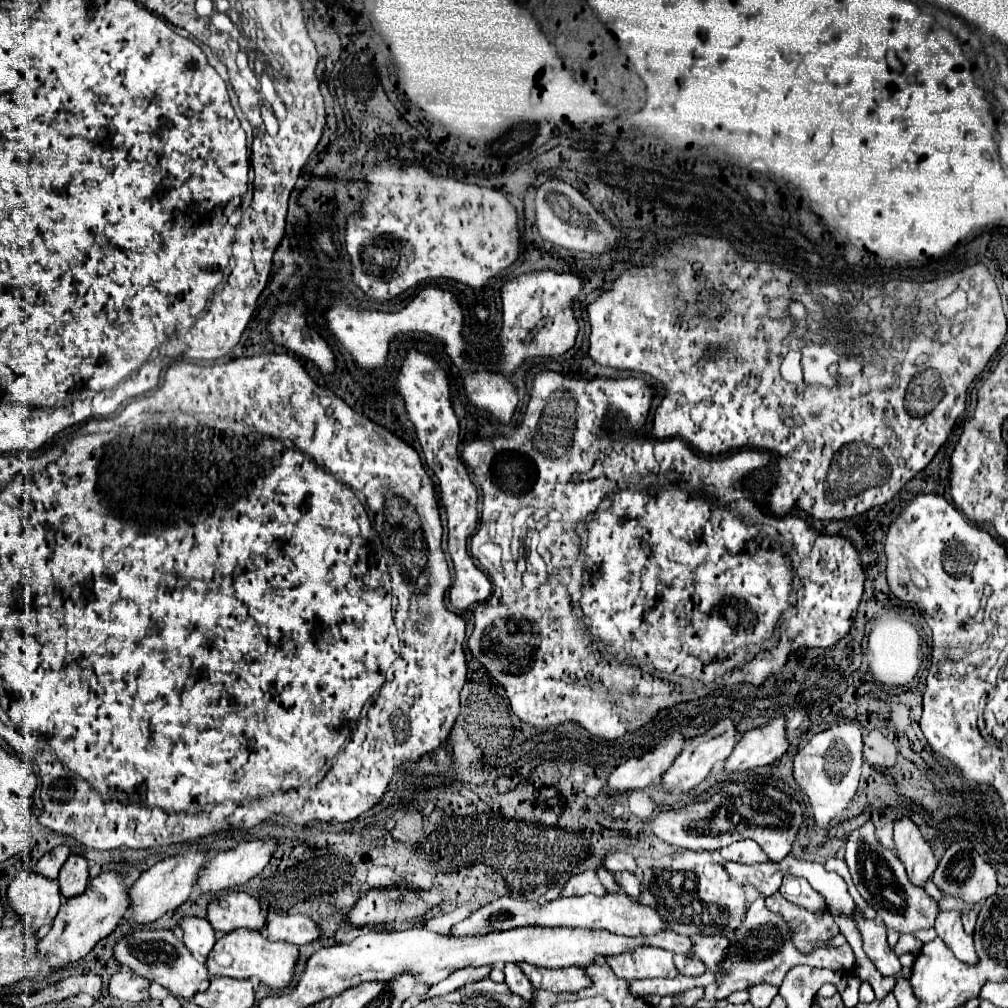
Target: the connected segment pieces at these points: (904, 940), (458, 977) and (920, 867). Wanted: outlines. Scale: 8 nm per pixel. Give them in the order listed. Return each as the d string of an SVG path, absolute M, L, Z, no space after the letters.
M902 934L898 944L894 946L894 952L896 952L896 956L900 956L904 952L912 952L912 950L920 950L920 948L922 948L922 942L916 942L916 938Z
M480 966L480 968L462 968L462 970L456 970L456 972L452 972L452 976L448 976L446 980L442 980L440 984L432 986L432 988L426 992L424 1000L434 998L434 996L448 994L448 992L452 992L452 990L464 986L464 984L482 980L482 978L486 978L486 976L490 974L490 970L492 970L492 966Z
M902 818L894 824L894 852L904 864L908 878L914 886L924 886L936 870L936 858L930 844L922 838L918 826L910 818Z

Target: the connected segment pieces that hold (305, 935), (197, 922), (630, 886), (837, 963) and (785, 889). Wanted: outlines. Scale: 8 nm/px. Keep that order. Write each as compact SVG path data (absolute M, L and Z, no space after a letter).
M272 914L272 918L266 924L266 932L270 940L290 942L296 946L310 944L322 936L320 928L308 920L308 916L282 916Z
M182 918L180 928L184 930L184 944L192 956L200 962L206 962L208 952L216 944L216 932L204 918Z
M622 872L622 880L620 884L624 886L624 892L632 898L638 898L640 896L640 880L634 876L634 874L628 874L628 872Z
M764 896L754 900L748 908L748 916L744 918L742 926L736 930L736 938L730 944L728 956L722 964L726 974L718 976L716 998L718 1000L728 998L736 990L746 990L746 988L752 988L752 986L762 984L762 982L780 986L786 972L798 964L806 964L806 966L814 966L814 968L830 968L834 972L850 972L850 968L854 964L854 952L850 950L848 944L844 944L840 948L820 948L820 950L814 950L810 954L802 954L792 944L790 936L792 936L792 930L782 920L782 916L770 912L764 906Z
M784 876L784 882L780 886L780 894L796 904L796 906L802 906L802 908L808 908L812 912L824 912L828 910L828 902L822 894L818 894L810 884L808 880L804 878L796 878L796 876Z

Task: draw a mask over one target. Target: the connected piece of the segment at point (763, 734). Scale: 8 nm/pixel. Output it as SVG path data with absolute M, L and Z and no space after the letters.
M774 718L770 724L748 730L728 756L724 764L724 772L744 772L744 770L754 770L758 766L768 766L774 760L778 760L786 750L786 722L784 718Z

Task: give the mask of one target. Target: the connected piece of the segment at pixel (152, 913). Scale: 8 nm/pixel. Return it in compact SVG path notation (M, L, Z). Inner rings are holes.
M190 850L184 856L174 856L174 858L160 860L158 864L154 864L146 872L142 872L140 878L128 888L130 906L128 906L128 912L124 914L124 920L128 924L134 922L136 926L144 926L144 924L156 922L166 912L176 910L180 904L184 904L188 900L190 890L194 888L196 876L204 868L206 860L208 860L206 852L194 852L194 850Z

